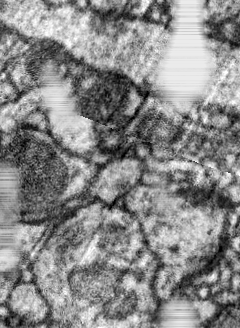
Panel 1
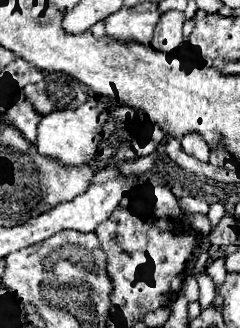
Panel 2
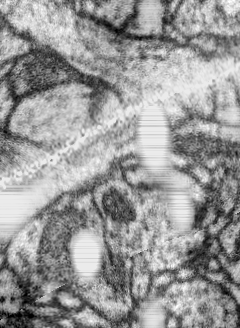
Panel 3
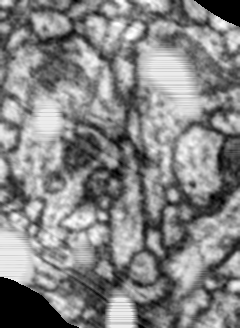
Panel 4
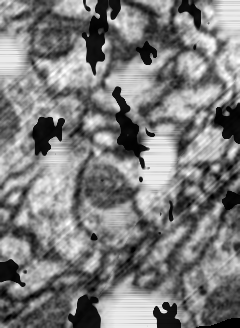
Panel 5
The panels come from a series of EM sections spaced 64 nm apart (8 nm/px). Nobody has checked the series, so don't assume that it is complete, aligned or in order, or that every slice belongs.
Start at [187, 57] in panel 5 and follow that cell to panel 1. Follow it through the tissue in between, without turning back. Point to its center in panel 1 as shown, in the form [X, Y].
[190, 110]

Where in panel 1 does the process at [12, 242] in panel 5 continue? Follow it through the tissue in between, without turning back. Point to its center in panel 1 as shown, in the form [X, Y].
[25, 304]

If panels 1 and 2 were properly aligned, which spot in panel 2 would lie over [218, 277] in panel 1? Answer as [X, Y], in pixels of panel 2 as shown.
[178, 311]

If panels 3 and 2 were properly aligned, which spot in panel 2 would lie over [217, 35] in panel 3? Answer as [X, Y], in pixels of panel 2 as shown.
[234, 58]

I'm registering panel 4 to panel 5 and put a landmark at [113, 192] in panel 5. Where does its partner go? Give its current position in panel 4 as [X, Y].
[74, 152]

